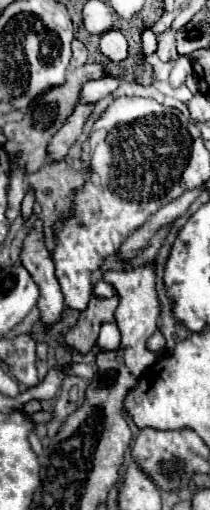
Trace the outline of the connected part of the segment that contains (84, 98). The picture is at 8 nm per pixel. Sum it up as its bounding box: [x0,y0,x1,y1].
[80,76,120,102]

